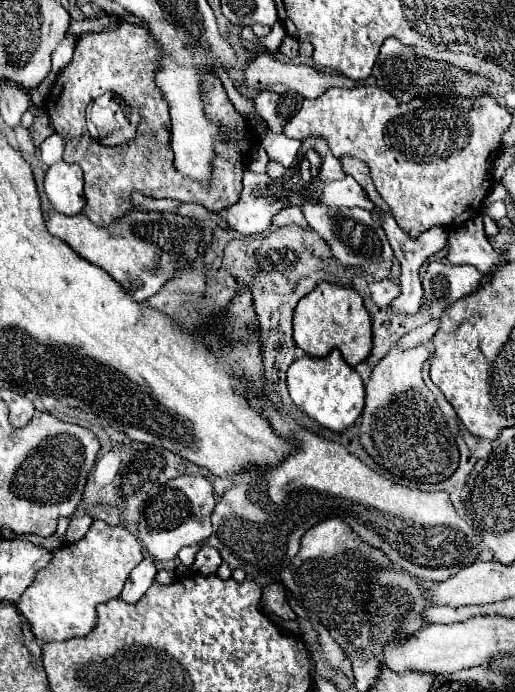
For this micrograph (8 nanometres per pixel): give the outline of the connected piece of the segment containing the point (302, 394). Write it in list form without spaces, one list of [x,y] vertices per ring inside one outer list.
[[[331,351],[325,359],[313,359],[307,355],[297,359],[287,371],[287,389],[293,403],[305,415],[315,419],[321,427],[337,433],[345,431],[359,419],[365,403],[363,381],[357,371],[343,361],[339,351]]]

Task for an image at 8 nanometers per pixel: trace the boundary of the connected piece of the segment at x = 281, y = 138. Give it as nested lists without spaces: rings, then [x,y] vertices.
[[[269,131],[261,145],[267,149],[267,155],[271,159],[279,161],[283,167],[291,167],[295,157],[297,157],[297,151],[301,147],[301,141],[289,139],[287,135],[275,135]]]

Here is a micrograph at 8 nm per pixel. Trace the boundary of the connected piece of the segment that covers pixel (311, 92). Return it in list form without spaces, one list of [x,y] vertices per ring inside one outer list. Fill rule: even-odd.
[[[259,53],[245,69],[245,85],[275,93],[301,93],[305,99],[319,97],[329,87],[329,77],[309,65],[281,63],[273,53]]]

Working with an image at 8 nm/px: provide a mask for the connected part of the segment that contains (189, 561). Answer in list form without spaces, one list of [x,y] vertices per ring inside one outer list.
[[[198,545],[195,546],[187,546],[185,549],[181,549],[179,551],[179,561],[181,561],[181,565],[183,567],[191,567],[193,565],[193,561],[195,561],[196,553],[198,552]]]

